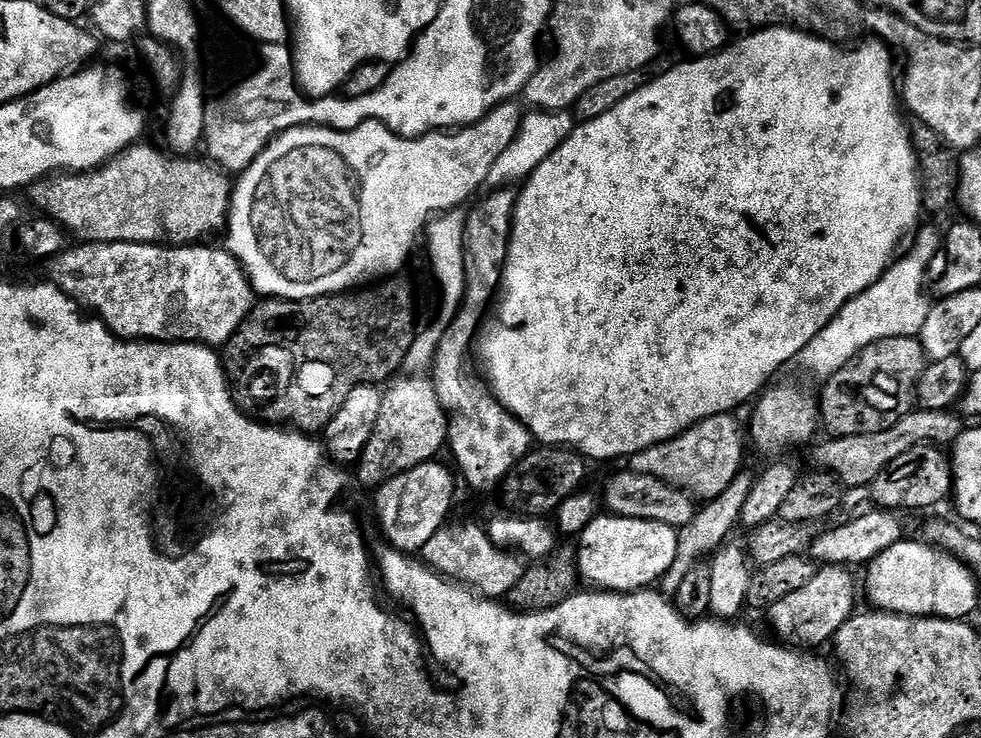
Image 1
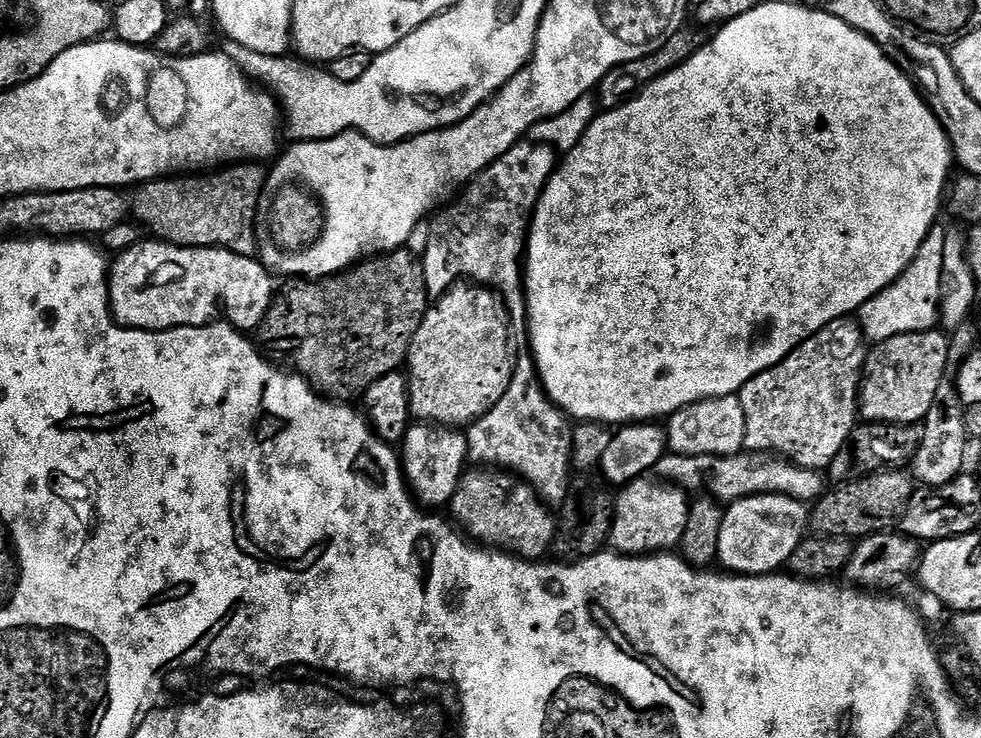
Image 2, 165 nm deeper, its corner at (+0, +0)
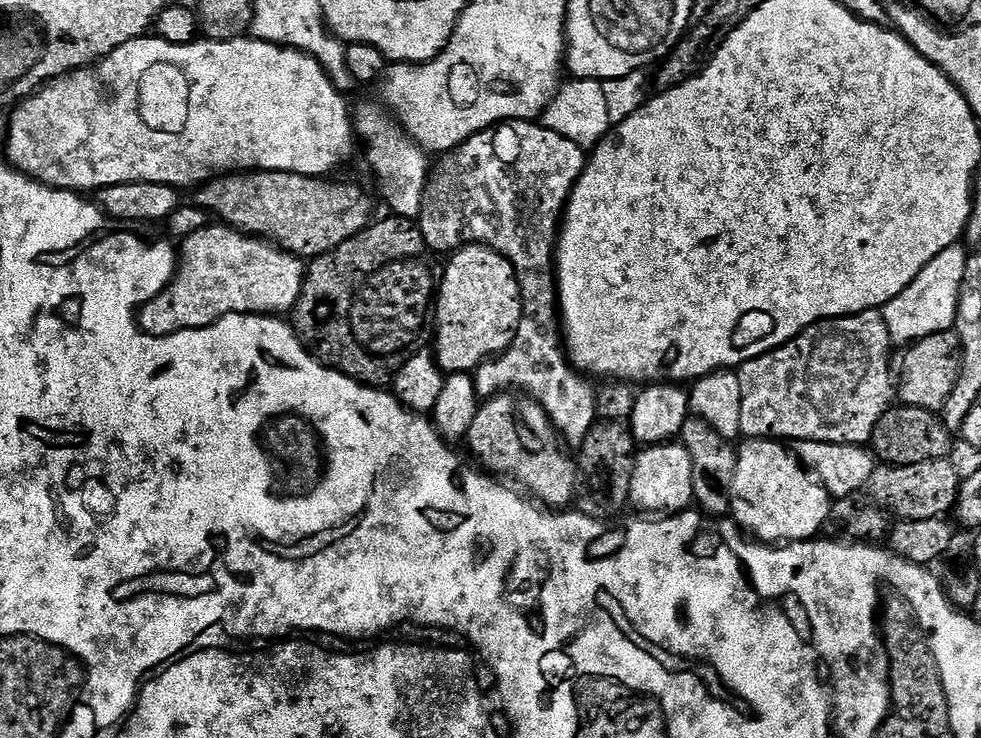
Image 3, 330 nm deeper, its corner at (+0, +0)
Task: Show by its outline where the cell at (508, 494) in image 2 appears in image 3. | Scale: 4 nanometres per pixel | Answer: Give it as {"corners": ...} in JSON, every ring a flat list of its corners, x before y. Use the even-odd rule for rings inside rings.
{"corners":[[515,391,502,392,499,396,485,399,474,414,474,422,470,422,467,444,472,451,471,459,485,473,496,478,513,476,521,489,529,488,533,492,531,495,549,510,568,510,573,507,577,499,577,461,568,457,569,449,537,400]]}

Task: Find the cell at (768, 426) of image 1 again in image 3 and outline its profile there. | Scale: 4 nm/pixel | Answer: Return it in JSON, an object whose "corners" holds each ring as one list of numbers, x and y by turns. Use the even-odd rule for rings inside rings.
{"corners":[[871,308,865,312,855,312,852,316,835,316,833,320,820,320,811,324,806,331,788,344,775,348,772,352,762,354,750,362,740,365,738,375,742,382,742,426,740,436,754,440,779,440,795,442,797,440,813,440,814,442,834,442,835,444,867,445,872,439,874,430,885,412,893,407,898,388,894,383,894,368,888,365,888,348,892,344,890,330,886,328,883,311]]}

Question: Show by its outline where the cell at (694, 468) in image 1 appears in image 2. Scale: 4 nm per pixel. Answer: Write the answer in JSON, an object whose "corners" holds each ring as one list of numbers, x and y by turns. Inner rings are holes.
{"corners":[[739,395,719,396,713,400,703,400,697,404,678,410,673,416,667,417,667,447,677,456,734,456,745,451,746,414,742,414,742,402]]}

